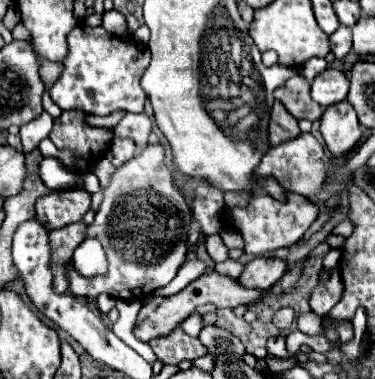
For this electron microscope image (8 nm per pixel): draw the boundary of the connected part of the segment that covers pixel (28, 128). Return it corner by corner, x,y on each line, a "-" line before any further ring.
44,112
38,120
32,120
32,122
28,122
26,126
22,126
22,128
20,128
20,136
22,136
24,152
34,150
34,148
40,144
40,140
44,140
46,136
49,136
52,126
53,118
48,116
46,112

